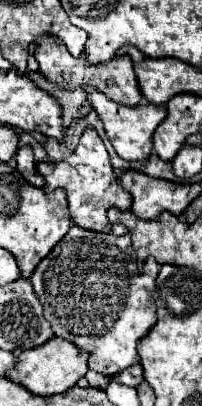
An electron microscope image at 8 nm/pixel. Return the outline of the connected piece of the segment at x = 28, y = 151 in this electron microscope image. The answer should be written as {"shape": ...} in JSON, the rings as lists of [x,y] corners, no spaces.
{"shape":[[[22,146],[18,150],[18,156],[16,156],[16,162],[18,162],[18,170],[22,172],[24,180],[42,188],[44,186],[44,176],[40,176],[40,172],[36,170],[36,160],[34,160],[34,152],[32,152],[32,146]]]}

